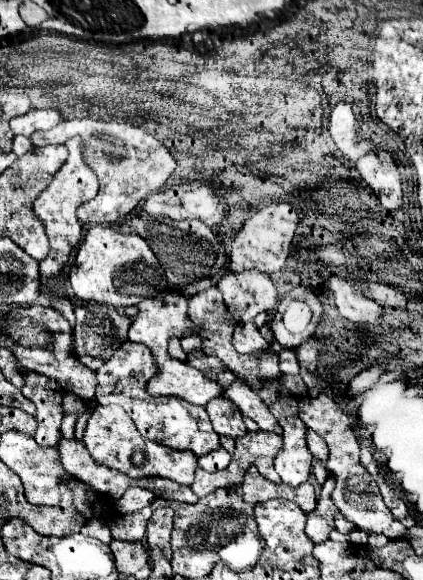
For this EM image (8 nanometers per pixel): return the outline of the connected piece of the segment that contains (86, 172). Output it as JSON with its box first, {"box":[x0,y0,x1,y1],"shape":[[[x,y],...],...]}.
{"box":[34,139,98,277],"shape":[[[80,139],[66,141],[66,147],[68,147],[68,153],[70,153],[66,163],[54,175],[52,183],[34,201],[34,211],[42,219],[42,223],[46,227],[46,235],[50,239],[50,253],[44,261],[40,261],[40,273],[44,277],[56,277],[62,271],[62,267],[66,265],[70,251],[78,245],[78,241],[82,237],[82,223],[76,217],[76,209],[84,201],[90,201],[98,193],[98,179],[90,171],[90,167],[84,163],[84,155],[82,155],[84,151],[82,151]]]}

